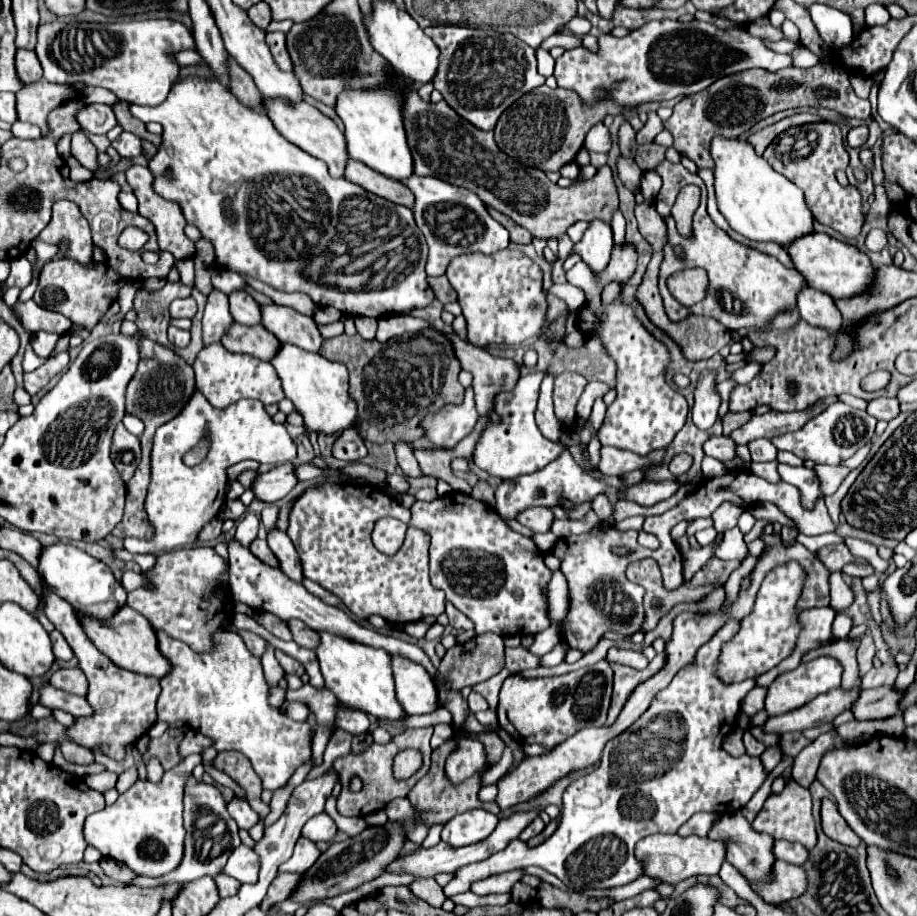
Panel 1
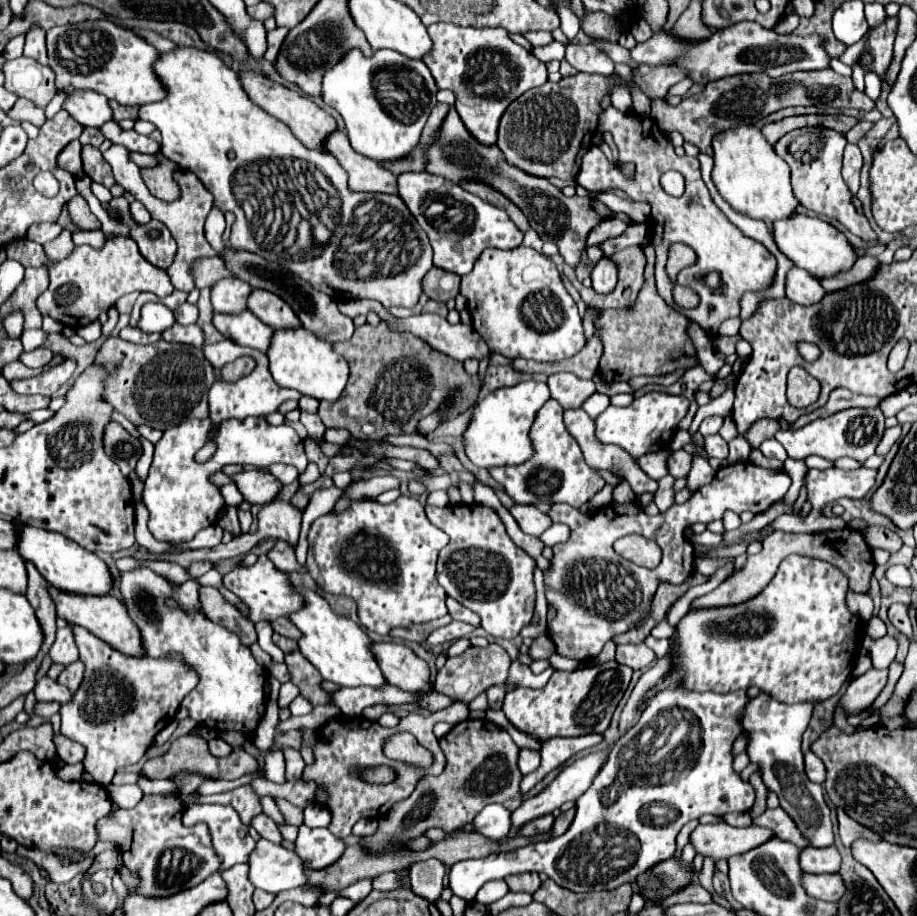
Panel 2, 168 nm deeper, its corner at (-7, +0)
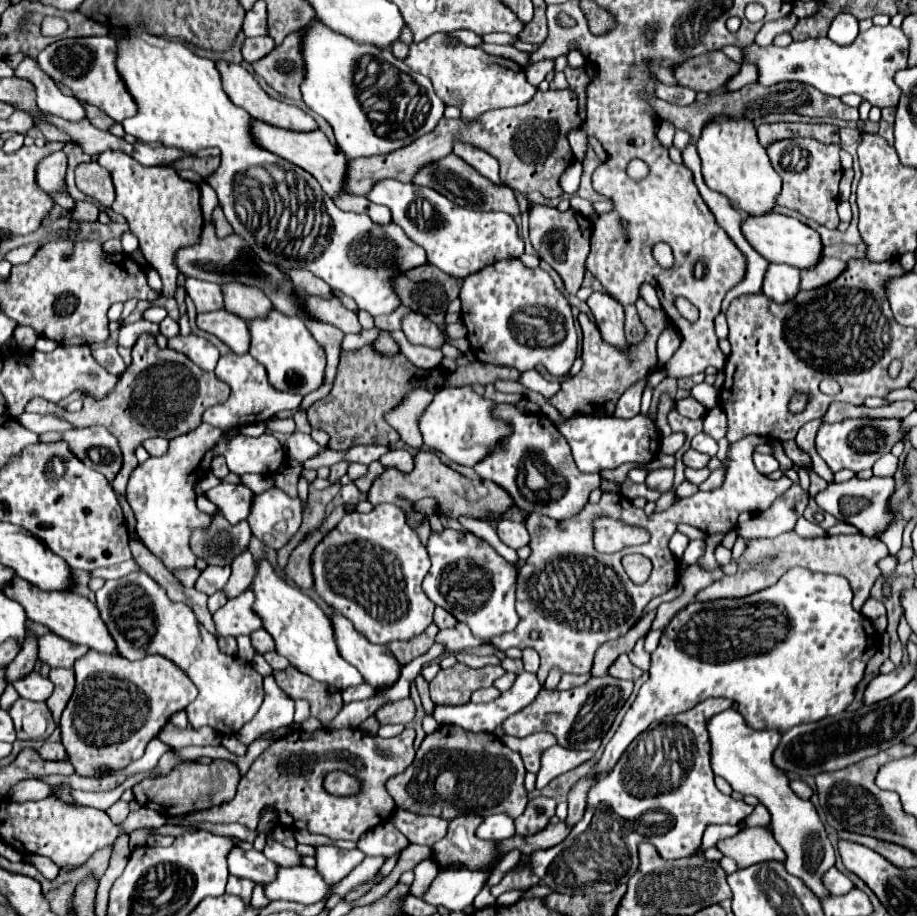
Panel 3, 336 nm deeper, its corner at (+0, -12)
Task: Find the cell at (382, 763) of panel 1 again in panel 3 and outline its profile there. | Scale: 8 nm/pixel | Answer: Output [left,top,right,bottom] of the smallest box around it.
[186,728,414,842]

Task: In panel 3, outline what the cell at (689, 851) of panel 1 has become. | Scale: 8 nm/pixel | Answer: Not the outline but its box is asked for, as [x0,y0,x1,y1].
[718,828,784,868]

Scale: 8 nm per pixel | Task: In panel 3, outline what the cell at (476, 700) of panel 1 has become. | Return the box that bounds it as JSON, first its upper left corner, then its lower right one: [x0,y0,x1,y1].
[472,686,500,704]

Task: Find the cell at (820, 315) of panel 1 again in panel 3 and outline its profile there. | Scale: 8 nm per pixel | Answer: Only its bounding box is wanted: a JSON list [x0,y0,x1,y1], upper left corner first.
[762,264,800,304]

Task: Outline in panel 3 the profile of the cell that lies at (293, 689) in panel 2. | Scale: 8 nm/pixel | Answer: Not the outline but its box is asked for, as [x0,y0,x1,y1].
[238,676,295,746]

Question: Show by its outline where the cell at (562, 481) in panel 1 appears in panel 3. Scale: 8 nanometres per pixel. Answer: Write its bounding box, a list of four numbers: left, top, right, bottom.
[474,404,600,520]

